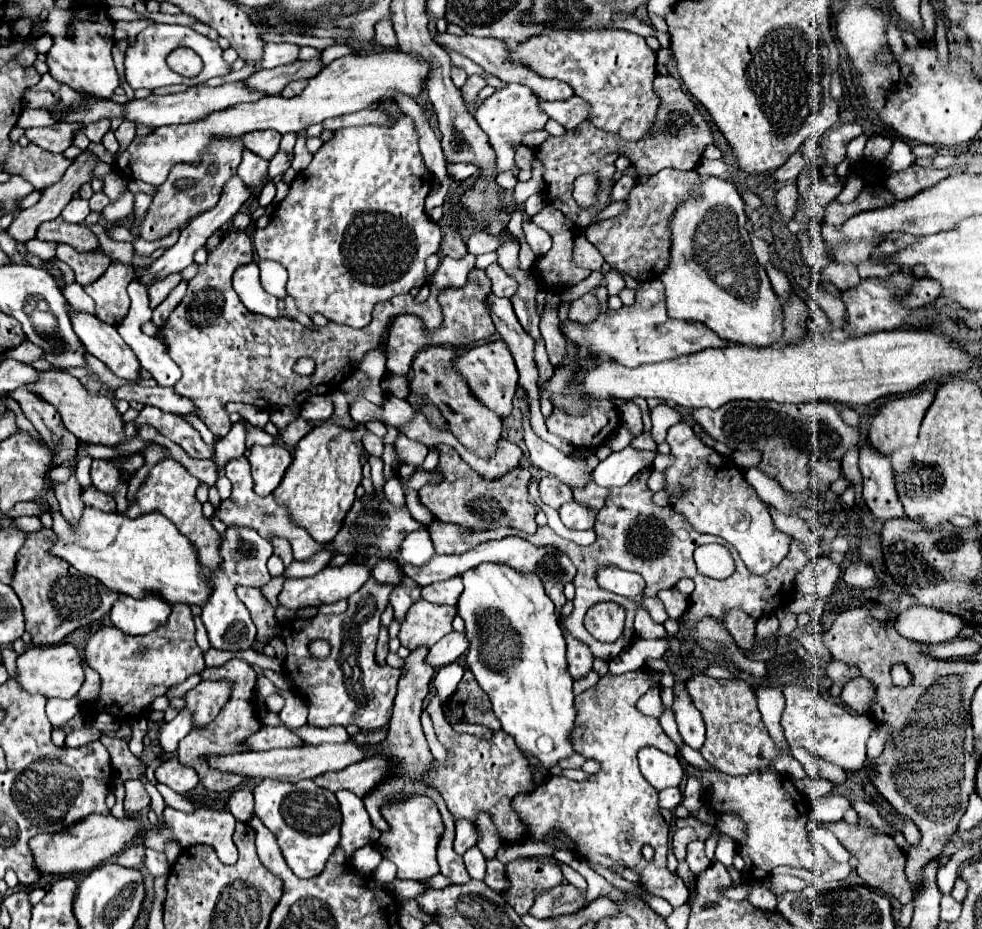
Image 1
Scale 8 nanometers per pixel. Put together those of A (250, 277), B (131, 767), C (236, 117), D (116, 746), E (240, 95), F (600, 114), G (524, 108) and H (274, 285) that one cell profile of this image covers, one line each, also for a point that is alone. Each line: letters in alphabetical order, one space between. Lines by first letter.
A
B D
C
E
F
G
H

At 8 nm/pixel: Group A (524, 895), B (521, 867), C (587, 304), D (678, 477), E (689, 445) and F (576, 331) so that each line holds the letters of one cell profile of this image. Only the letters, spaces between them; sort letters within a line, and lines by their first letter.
A B
C
D E
F

